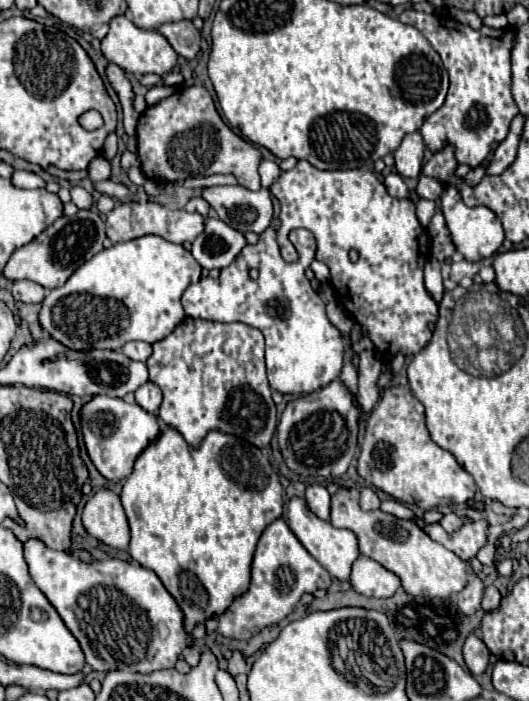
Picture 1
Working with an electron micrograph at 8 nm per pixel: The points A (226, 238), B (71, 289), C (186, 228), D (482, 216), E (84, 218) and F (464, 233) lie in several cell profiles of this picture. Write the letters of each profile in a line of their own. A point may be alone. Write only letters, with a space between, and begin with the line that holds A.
A
B
C
D F
E

